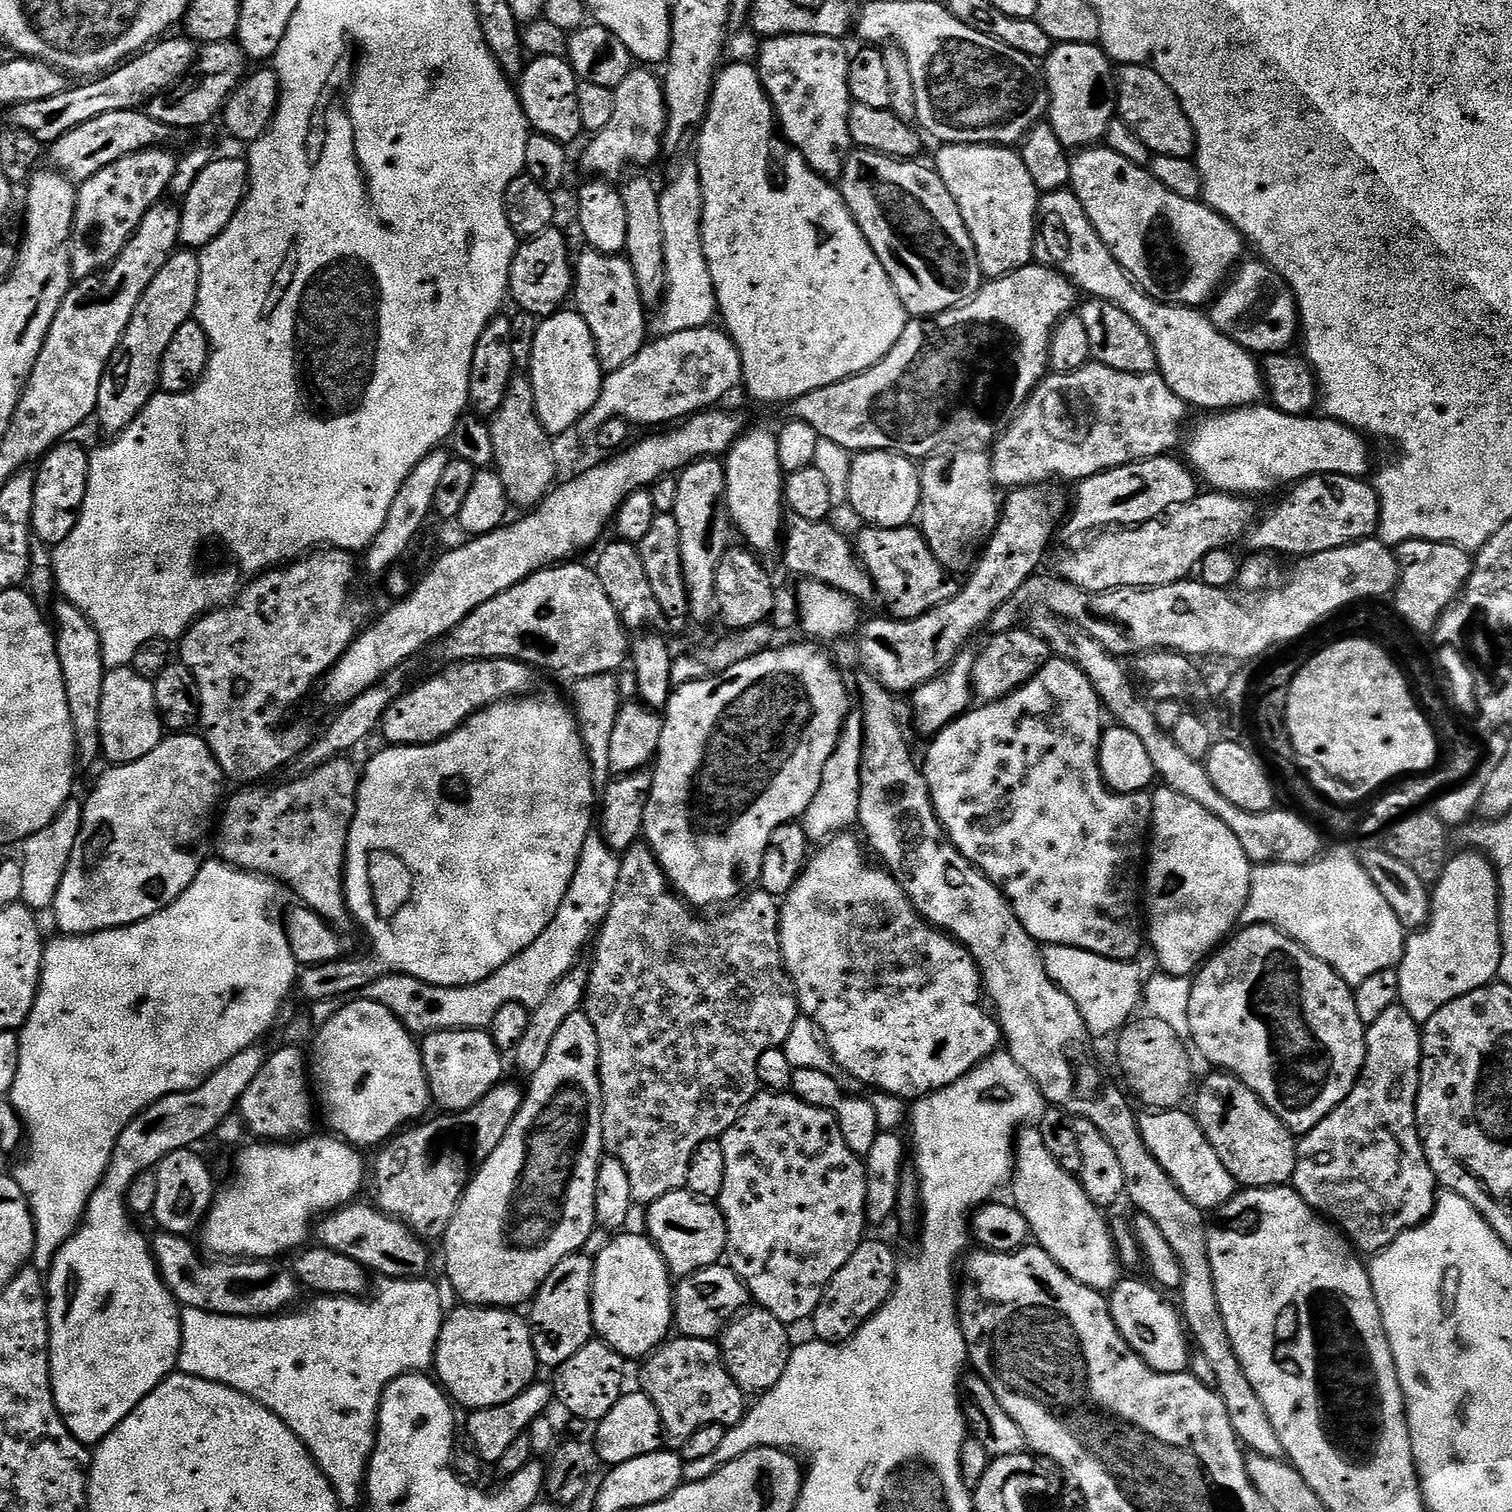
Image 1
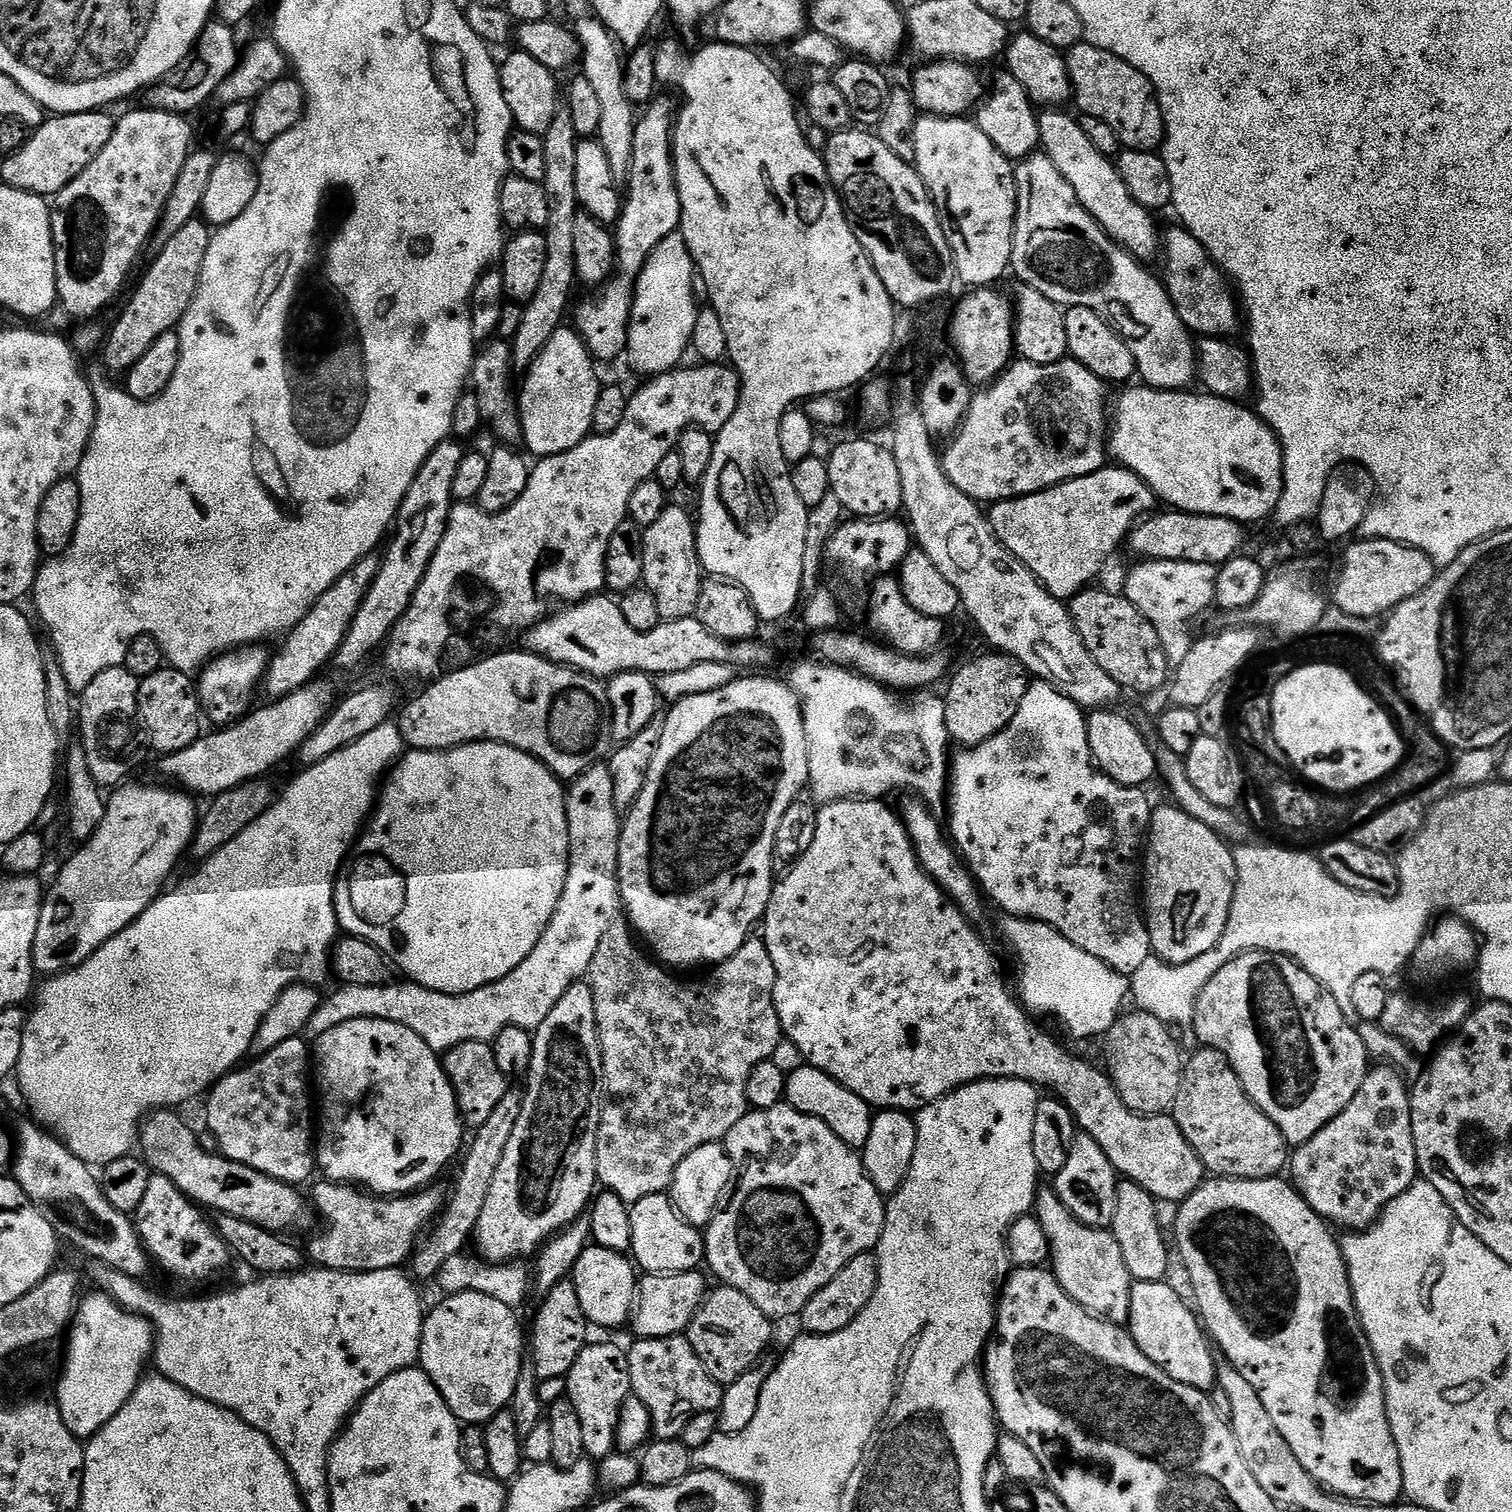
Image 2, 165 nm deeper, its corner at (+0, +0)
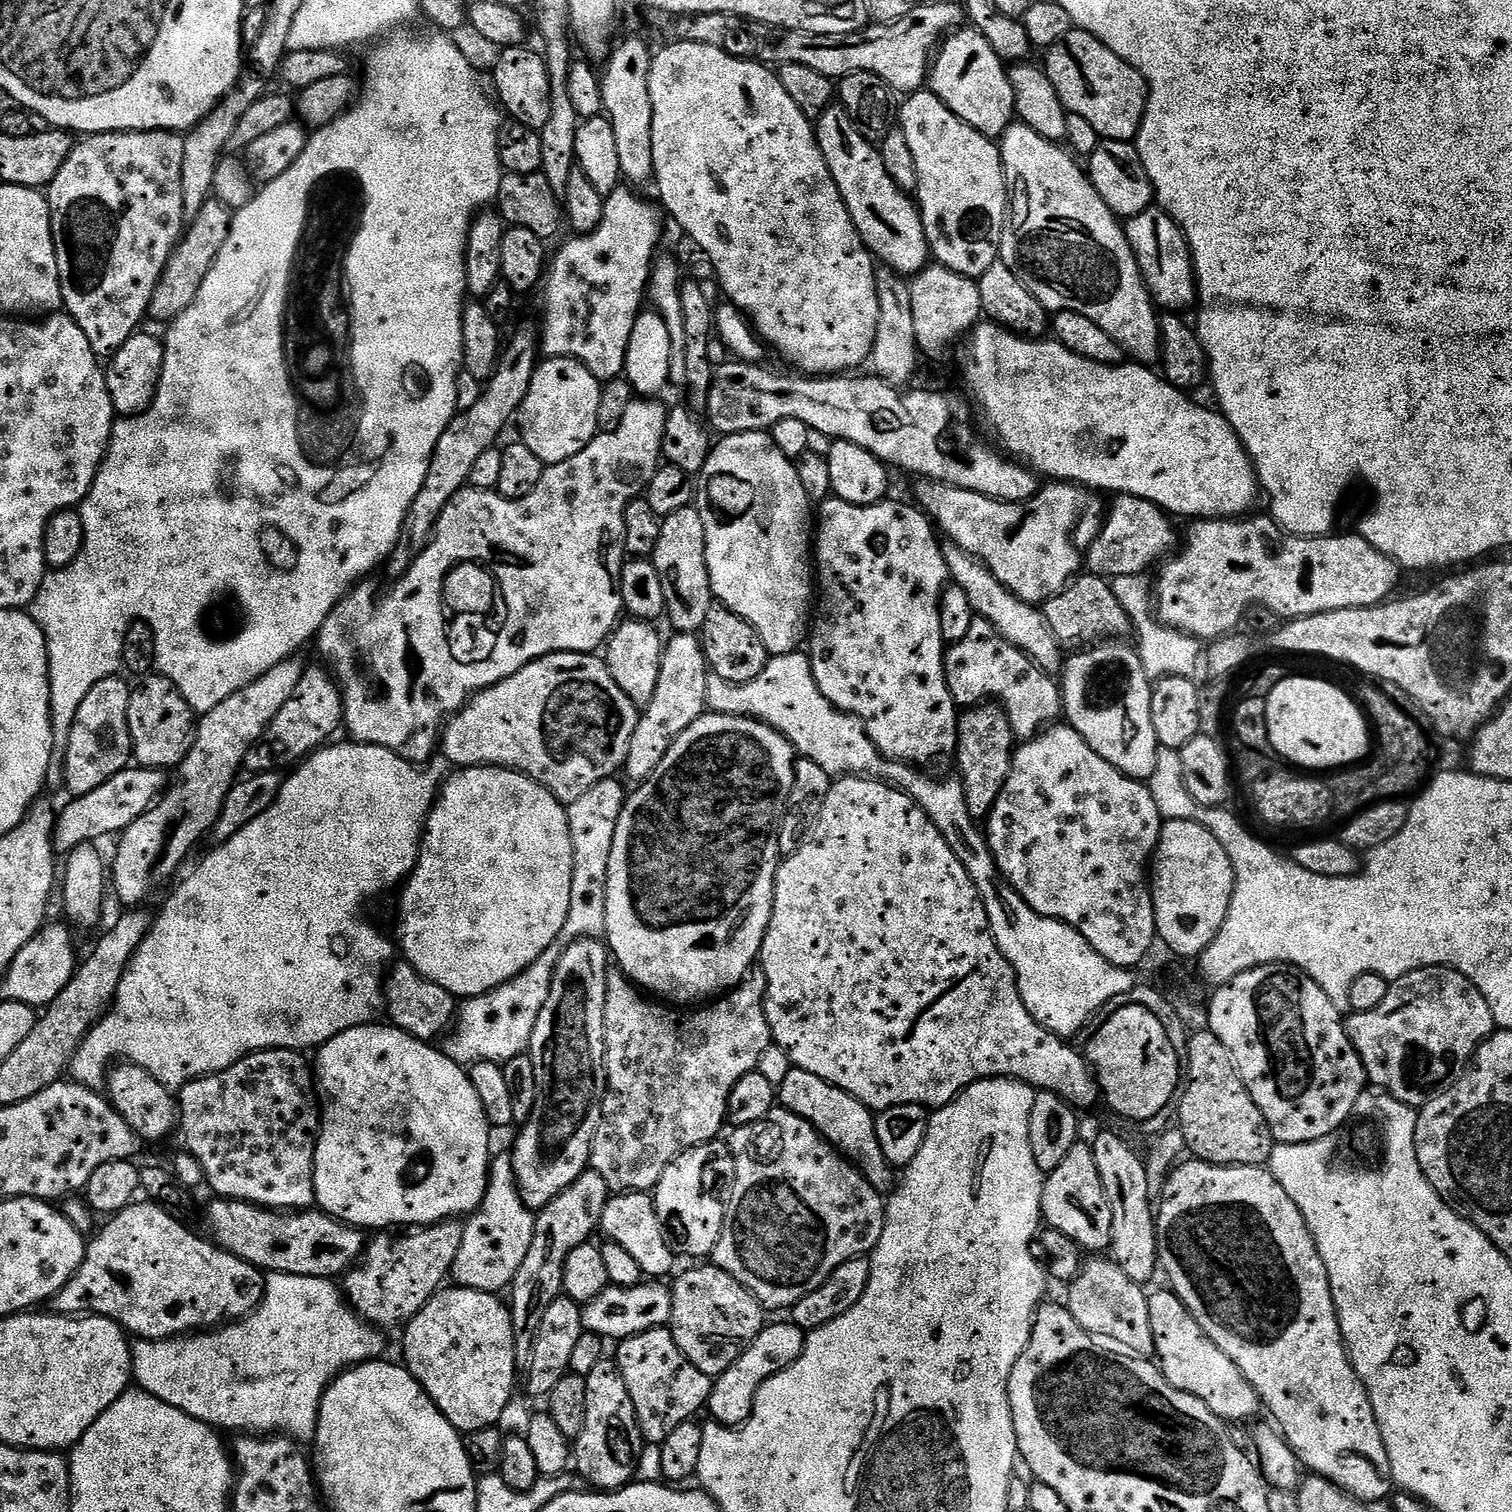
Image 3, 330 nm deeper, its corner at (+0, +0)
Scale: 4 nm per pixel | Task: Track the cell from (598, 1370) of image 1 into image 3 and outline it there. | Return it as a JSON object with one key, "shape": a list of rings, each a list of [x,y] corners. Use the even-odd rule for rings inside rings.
{"shape":[[[615,1359],[600,1360],[584,1376],[586,1382],[586,1426],[582,1426],[582,1434],[574,1442],[574,1468],[579,1479],[585,1485],[596,1490],[614,1492],[617,1488],[626,1488],[636,1480],[636,1463],[644,1453],[646,1443],[640,1433],[640,1423],[634,1410],[634,1402],[630,1402],[630,1390],[626,1390],[626,1381],[618,1370]]]}

